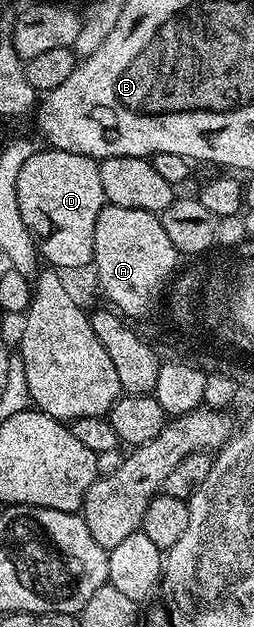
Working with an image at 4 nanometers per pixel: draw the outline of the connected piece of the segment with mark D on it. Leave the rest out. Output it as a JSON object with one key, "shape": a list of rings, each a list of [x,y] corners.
{"shape":[[[56,149],[34,150],[27,161],[23,161],[23,169],[19,169],[17,196],[19,197],[19,213],[23,213],[23,225],[33,234],[40,258],[45,259],[50,268],[72,269],[87,266],[93,262],[93,246],[95,245],[95,221],[99,221],[99,213],[106,206],[103,184],[99,181],[98,160],[89,159],[79,153],[67,153]]]}

